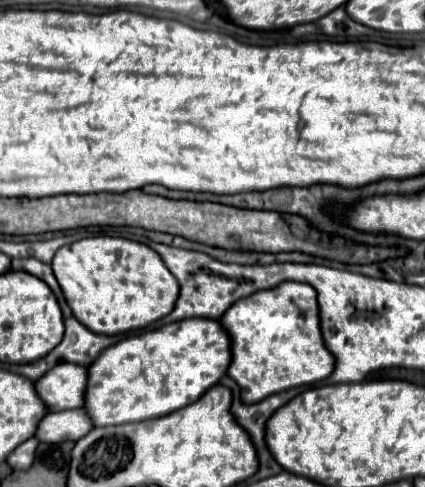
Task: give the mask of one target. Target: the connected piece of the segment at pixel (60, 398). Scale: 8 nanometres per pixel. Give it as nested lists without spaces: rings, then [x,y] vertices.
[[[58,364],[36,382],[36,390],[48,410],[70,410],[84,404],[86,382],[88,368],[78,364]]]

